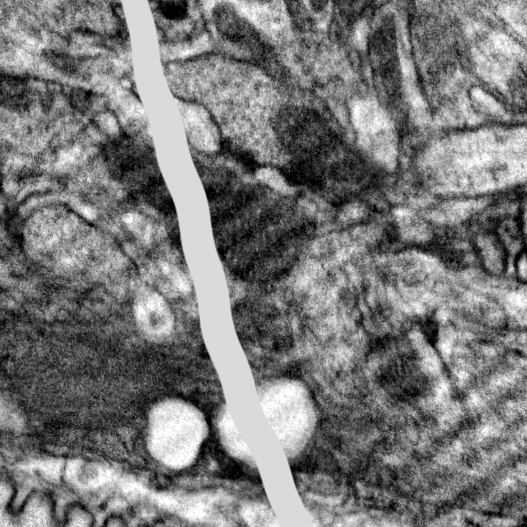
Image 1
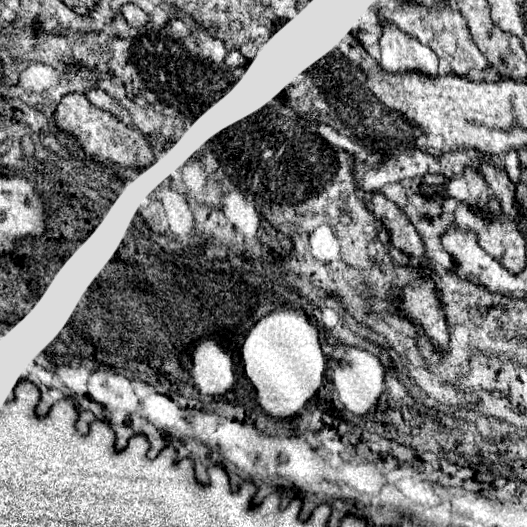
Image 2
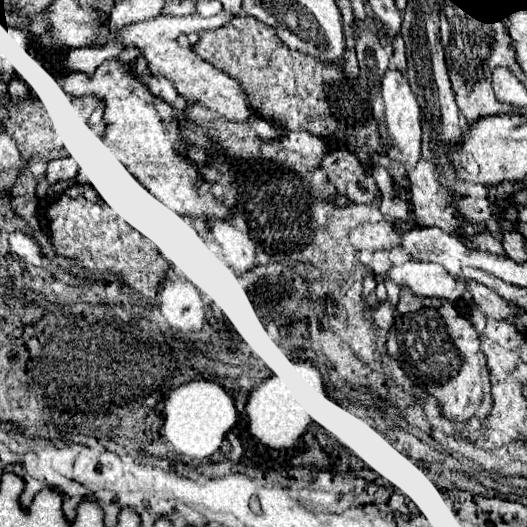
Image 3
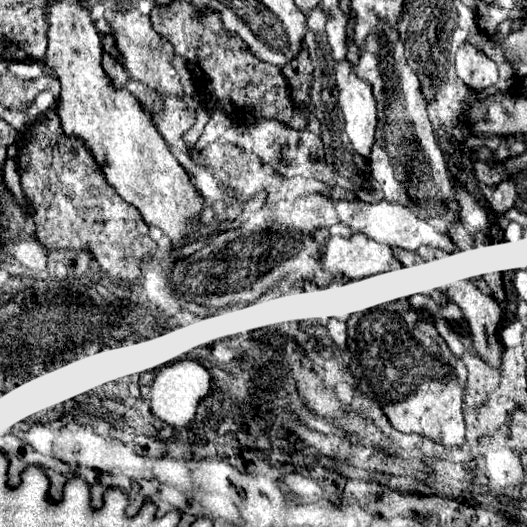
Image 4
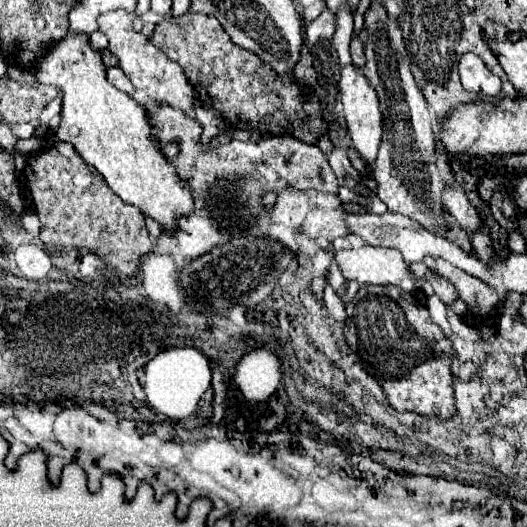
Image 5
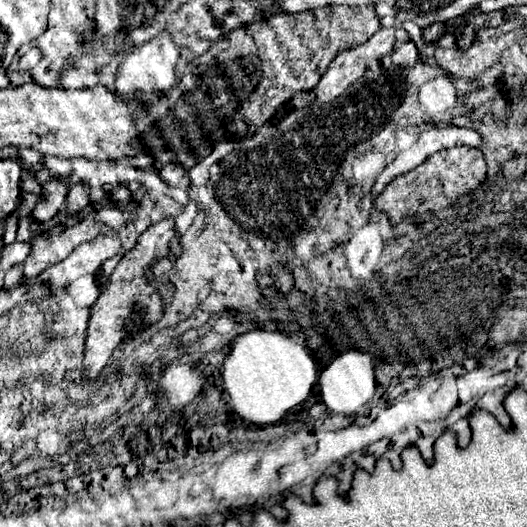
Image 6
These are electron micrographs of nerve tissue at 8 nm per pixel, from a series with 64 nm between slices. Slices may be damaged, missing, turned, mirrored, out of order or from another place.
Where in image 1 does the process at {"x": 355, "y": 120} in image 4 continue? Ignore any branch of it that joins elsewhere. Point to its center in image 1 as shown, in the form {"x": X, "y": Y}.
{"x": 379, "y": 137}

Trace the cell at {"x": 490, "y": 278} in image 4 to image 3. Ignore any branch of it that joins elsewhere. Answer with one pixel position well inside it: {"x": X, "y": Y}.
{"x": 514, "y": 243}

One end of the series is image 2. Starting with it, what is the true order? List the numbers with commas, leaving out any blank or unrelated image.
2, 6, 1, 3, 5, 4

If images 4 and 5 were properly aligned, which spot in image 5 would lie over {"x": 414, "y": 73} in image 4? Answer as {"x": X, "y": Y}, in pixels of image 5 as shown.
{"x": 419, "y": 86}

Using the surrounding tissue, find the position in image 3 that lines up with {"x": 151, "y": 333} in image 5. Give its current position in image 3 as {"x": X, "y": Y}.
{"x": 171, "y": 368}

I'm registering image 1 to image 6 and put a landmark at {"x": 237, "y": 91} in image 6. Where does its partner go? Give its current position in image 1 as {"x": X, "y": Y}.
{"x": 291, "y": 137}

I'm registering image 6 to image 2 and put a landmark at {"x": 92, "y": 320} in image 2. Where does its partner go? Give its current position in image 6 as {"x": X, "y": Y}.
{"x": 453, "y": 322}

